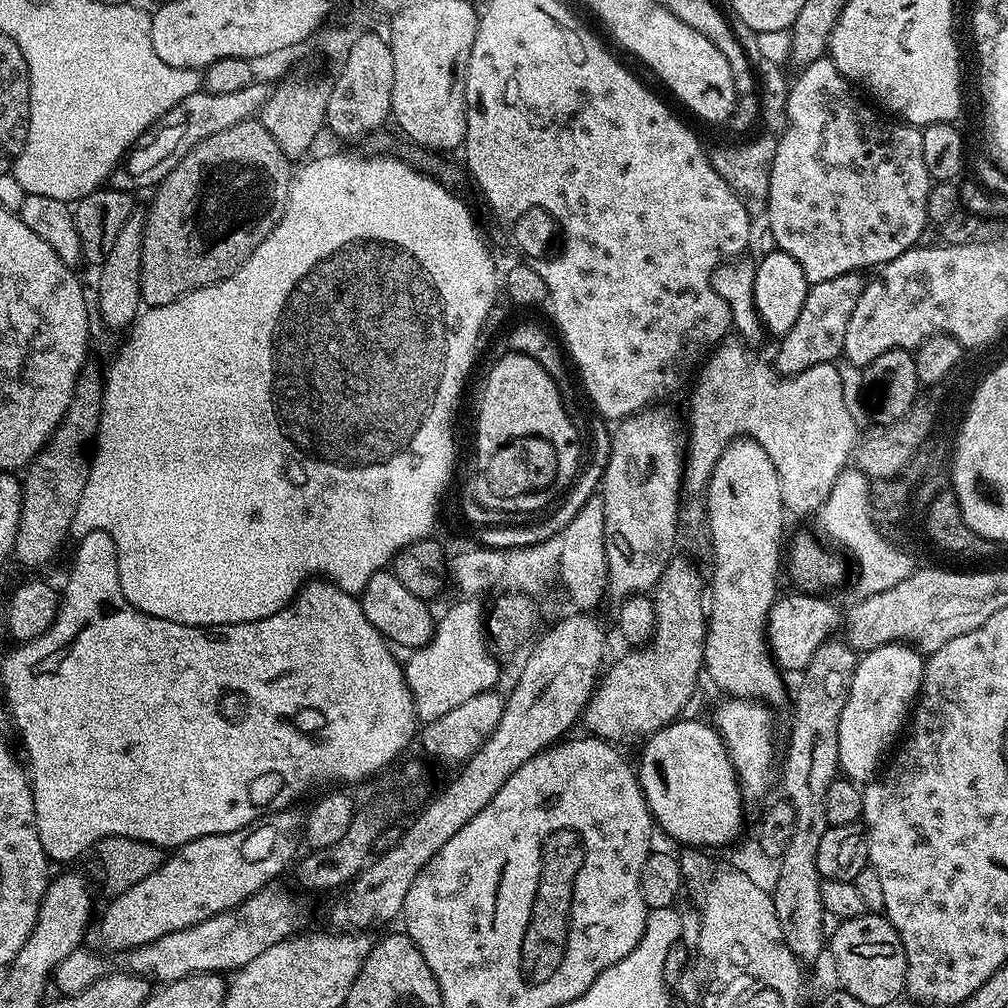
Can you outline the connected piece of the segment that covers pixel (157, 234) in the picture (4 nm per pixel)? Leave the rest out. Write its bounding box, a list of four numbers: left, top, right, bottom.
[140,118,294,308]

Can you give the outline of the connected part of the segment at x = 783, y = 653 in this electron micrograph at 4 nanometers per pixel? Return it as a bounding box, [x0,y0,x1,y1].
[766,590,840,674]

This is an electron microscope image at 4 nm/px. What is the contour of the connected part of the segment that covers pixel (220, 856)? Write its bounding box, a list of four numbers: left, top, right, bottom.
[100,810,301,954]

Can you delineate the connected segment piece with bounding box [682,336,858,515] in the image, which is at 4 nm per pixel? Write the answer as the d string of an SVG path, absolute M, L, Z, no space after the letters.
M727 336L703 361L688 402L683 487L687 493L701 493L707 487L725 446L739 436L748 436L766 450L778 470L780 484L784 488L782 500L785 509L791 515L819 513L832 492L834 482L849 467L858 444L858 425L846 410L838 367L835 363L819 364L800 373L780 375L771 363L764 363L750 353L751 349L740 338Z

